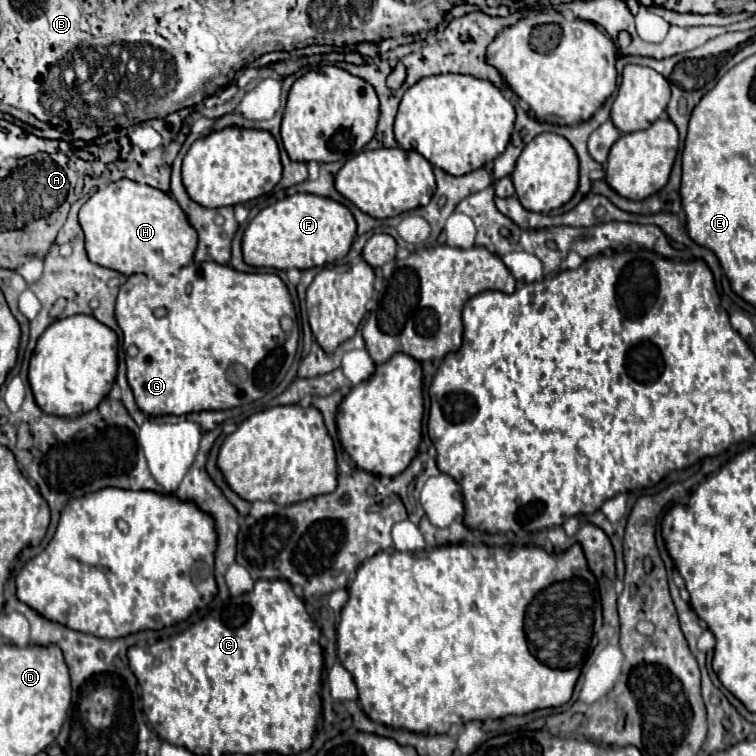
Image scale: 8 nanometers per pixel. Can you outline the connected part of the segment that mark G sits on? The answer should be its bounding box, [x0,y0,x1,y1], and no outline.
[115,261,299,417]

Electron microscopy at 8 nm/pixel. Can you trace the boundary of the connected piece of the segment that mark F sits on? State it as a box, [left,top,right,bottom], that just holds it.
[243,193,357,269]

